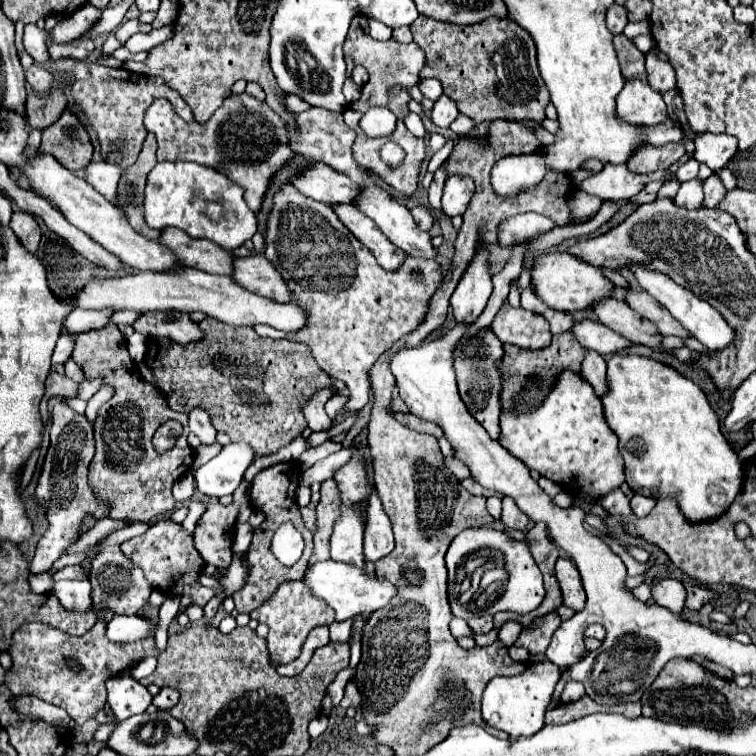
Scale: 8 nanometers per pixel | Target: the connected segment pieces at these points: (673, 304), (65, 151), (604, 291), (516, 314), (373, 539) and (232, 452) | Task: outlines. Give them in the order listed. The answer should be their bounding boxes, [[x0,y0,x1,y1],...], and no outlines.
[[629,263,735,351],[39,109,93,171],[531,253,615,311],[491,305,551,349],[363,493,395,561],[195,441,255,499]]

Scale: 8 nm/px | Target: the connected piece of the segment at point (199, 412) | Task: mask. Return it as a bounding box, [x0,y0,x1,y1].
[187,407,215,445]

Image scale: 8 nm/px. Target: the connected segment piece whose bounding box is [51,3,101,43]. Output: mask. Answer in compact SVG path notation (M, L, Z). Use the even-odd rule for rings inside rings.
M83 5L79 7L75 13L71 15L65 15L57 27L51 31L53 37L61 37L59 41L75 41L75 39L81 39L83 35L87 35L91 31L91 27L99 21L99 15L101 15L101 9L93 7L93 5Z

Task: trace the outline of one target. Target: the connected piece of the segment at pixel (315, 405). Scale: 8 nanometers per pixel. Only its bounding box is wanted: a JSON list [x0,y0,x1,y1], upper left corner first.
[301,389,335,432]

